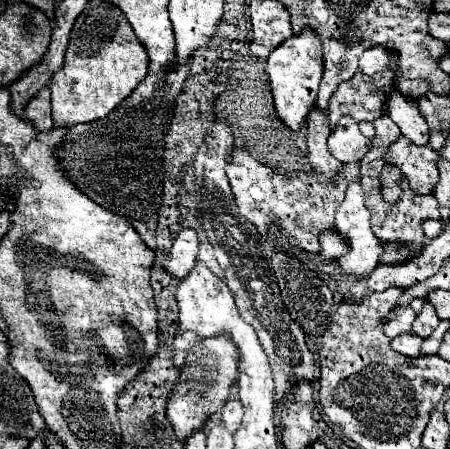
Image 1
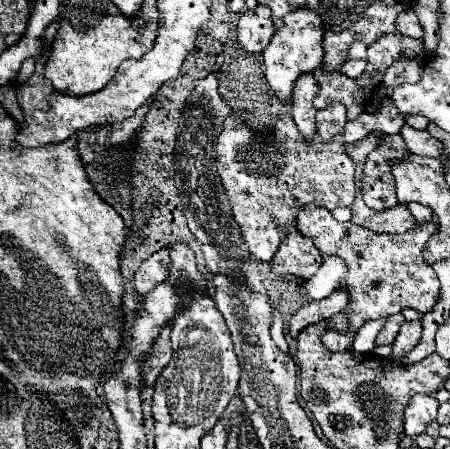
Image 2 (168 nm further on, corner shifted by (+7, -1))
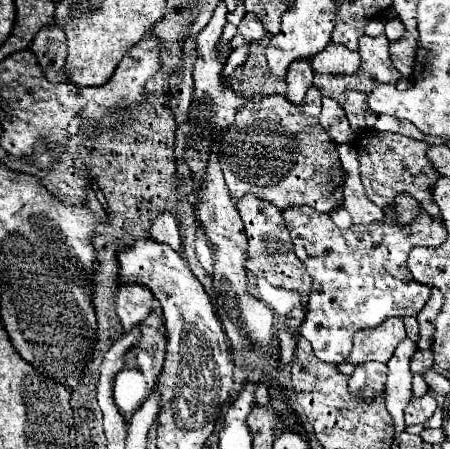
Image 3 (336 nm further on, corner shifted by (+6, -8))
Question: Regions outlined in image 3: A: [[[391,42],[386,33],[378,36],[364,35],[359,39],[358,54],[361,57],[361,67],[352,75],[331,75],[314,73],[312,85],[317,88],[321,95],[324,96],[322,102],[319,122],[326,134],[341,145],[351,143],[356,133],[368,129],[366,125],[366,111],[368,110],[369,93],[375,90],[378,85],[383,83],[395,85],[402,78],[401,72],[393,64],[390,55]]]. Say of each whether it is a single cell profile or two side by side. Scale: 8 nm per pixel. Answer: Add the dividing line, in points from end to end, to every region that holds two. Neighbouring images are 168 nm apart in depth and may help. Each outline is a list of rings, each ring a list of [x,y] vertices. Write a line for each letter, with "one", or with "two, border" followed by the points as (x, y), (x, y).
A: two, border (324, 97), (330, 97), (340, 105), (346, 115), (348, 124), (355, 133)

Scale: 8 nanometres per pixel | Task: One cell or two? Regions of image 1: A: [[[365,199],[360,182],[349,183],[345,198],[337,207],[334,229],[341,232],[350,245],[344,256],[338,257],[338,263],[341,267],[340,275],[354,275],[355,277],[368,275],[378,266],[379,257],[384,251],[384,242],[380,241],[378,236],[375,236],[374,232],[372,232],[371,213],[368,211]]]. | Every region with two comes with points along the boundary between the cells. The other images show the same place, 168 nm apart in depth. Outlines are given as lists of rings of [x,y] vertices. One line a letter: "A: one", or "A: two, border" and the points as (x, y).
A: one

